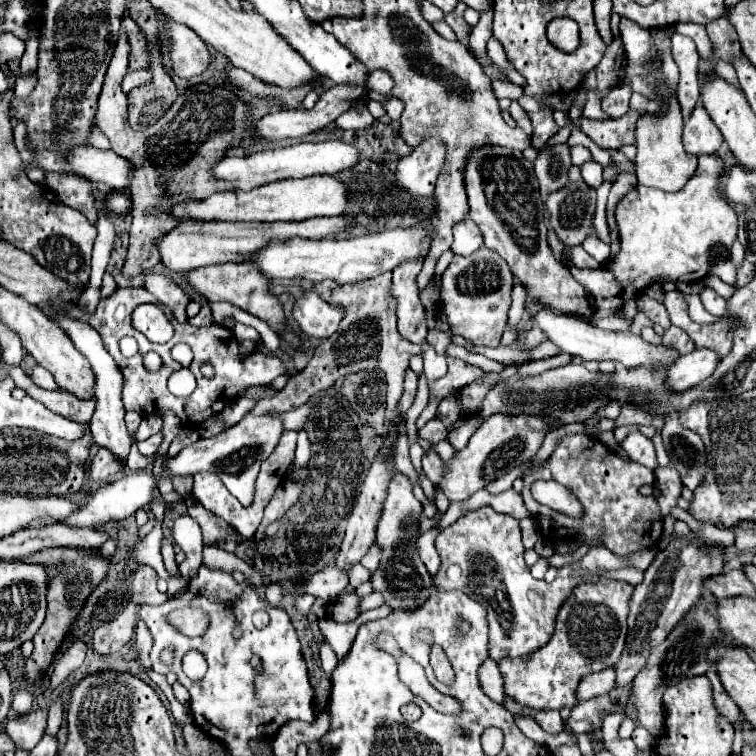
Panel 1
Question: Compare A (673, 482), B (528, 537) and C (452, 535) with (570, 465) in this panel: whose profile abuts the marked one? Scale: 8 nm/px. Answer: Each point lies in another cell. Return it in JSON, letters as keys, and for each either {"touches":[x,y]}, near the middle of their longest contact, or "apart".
{"A":{"touches":[660,507]},"B":{"touches":[536,524]},"C":{"touches":[622,556]}}

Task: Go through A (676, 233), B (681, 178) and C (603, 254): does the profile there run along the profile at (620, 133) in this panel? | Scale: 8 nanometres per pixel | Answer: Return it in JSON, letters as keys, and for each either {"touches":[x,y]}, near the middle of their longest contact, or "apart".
{"A":"apart","B":{"touches":[636,127]},"C":"apart"}

